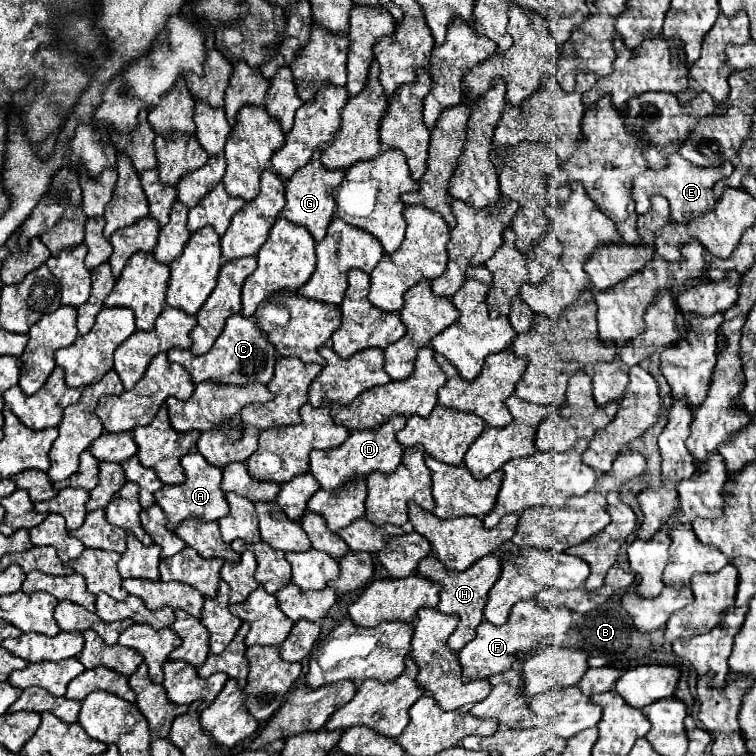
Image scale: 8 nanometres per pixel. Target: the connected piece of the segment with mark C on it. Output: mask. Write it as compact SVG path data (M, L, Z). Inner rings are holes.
M235 313L227 319L225 329L213 343L213 347L205 355L193 355L189 349L171 349L169 361L183 365L193 383L201 381L219 381L219 383L233 383L233 385L249 385L249 383L263 383L267 385L273 377L275 369L275 347L267 341L267 335L257 329L255 317L243 317L241 313Z

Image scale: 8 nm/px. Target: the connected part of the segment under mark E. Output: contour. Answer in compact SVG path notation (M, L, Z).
M673 153L667 157L665 167L655 171L655 169L645 169L641 175L633 179L633 199L637 203L637 213L647 213L649 209L649 197L655 193L661 193L669 205L671 205L671 217L677 223L687 223L691 217L703 215L707 209L713 209L715 197L713 197L713 185L715 181L729 177L733 173L733 163L725 161L719 167L697 167L683 159L679 153Z

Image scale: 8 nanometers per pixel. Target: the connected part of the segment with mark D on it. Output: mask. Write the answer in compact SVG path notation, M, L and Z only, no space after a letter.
M395 415L377 429L351 429L349 437L343 445L335 449L323 449L323 451L313 451L309 457L309 471L313 477L321 483L323 489L335 489L341 487L345 481L349 481L353 475L365 477L371 471L383 471L391 473L395 467L401 463L403 447L397 443L395 433L403 429L407 423L407 417Z

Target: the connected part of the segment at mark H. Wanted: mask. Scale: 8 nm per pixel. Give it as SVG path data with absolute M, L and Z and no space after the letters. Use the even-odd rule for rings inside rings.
M495 551L495 553L487 555L487 557L481 557L475 565L471 565L463 573L461 571L449 571L449 569L445 569L445 565L435 555L429 555L429 557L425 557L425 559L419 561L417 571L419 571L419 575L423 575L423 577L427 577L427 579L437 581L437 583L443 585L443 589L441 589L441 601L439 601L437 609L441 613L459 615L459 625L453 631L453 635L449 637L447 645L453 651L463 649L471 639L475 639L475 629L483 621L483 609L485 609L485 603L487 603L489 589L495 585L495 581L501 575L501 553Z

